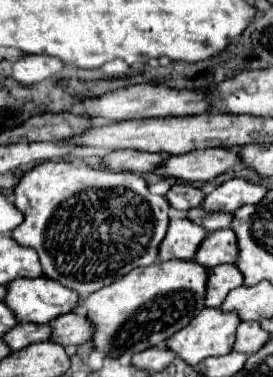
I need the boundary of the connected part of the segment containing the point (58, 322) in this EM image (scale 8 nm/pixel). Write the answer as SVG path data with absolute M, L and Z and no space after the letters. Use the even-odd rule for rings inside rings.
M65 313L63 317L57 317L55 321L51 321L53 333L51 333L51 341L65 345L65 347L79 347L87 341L91 341L95 327L91 325L91 321L87 321L85 315L81 313Z

